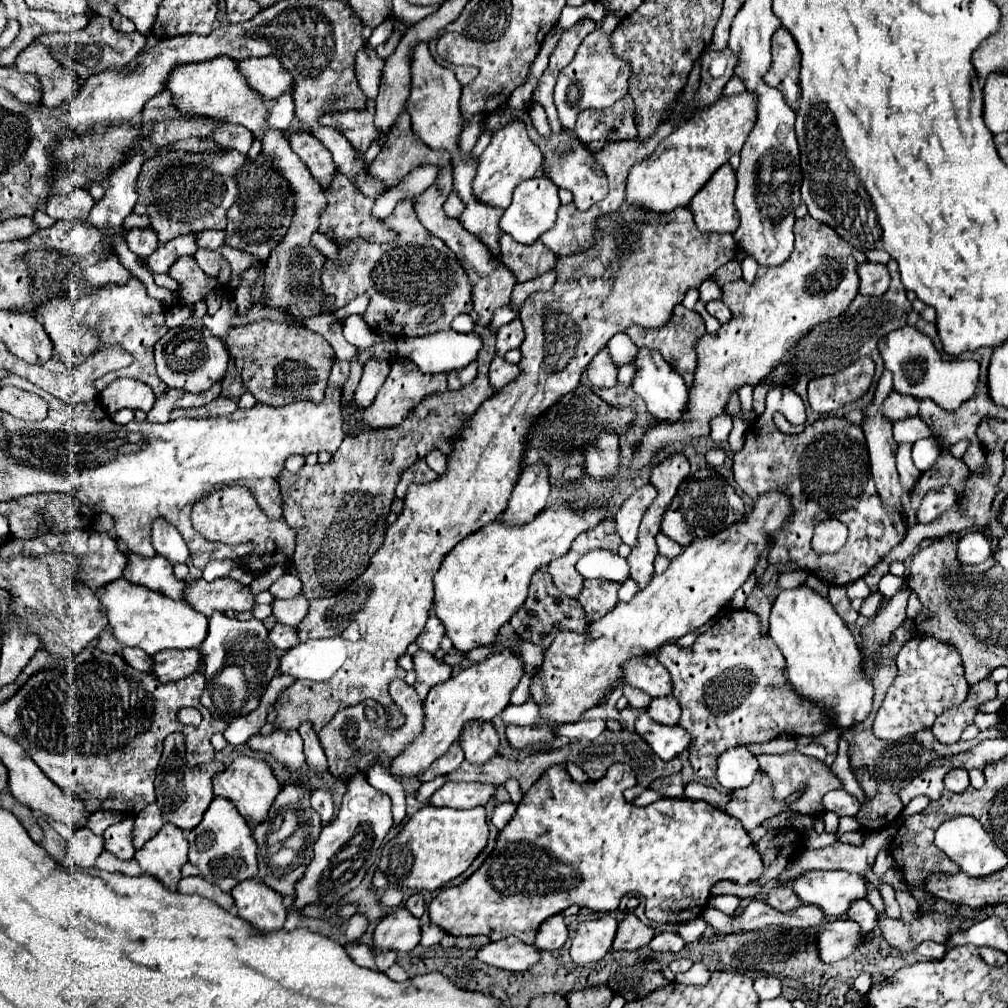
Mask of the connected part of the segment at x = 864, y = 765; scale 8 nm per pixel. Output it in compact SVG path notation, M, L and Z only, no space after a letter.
M880 703L874 705L874 711L870 713L870 717L864 723L860 723L856 727L850 727L848 731L842 733L842 737L850 743L850 767L852 767L852 771L866 769L876 779L876 783L878 783L876 797L870 799L870 797L864 795L864 803L862 803L860 811L856 813L856 821L860 823L860 827L864 831L880 831L886 825L890 825L892 821L896 821L896 817L902 811L902 801L898 797L900 789L904 785L908 785L910 779L914 779L928 763L932 763L938 757L948 757L948 755L956 755L956 753L968 751L968 749L972 749L976 743L980 743L984 739L998 739L998 737L1002 737L1002 733L1000 733L1002 723L1000 723L1000 725L996 725L992 729L980 731L974 741L958 741L954 745L940 745L940 741L936 741L936 737L932 735L930 729L918 731L916 735L910 735L910 737L900 739L896 743L894 741L882 741L882 739L874 737L874 733L872 733L872 719L874 719L874 713L876 713L878 705Z

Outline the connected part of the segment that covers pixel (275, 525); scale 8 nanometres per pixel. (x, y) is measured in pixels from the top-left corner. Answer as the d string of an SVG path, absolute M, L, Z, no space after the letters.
M240 485L234 487L222 487L208 497L200 499L192 507L192 525L194 529L204 535L210 541L220 541L226 545L238 545L238 543L252 543L254 549L248 553L246 567L252 573L266 573L276 565L290 567L292 565L292 553L296 543L296 531L288 527L284 519L272 519L260 511L256 505L256 499L252 497L250 489L244 489Z

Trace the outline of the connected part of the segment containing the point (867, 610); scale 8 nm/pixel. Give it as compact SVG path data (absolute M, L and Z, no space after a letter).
M872 593L864 603L862 603L862 607L860 607L860 615L864 615L864 617L874 617L876 615L876 611L878 611L878 607L880 607L880 603L882 603L882 595L880 593Z

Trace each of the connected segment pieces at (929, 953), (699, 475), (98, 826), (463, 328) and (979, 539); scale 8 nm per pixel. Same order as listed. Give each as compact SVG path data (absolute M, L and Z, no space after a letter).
M924 941L924 943L920 943L920 945L916 945L916 949L914 949L918 955L922 955L922 957L926 957L926 959L942 959L944 957L944 953L946 953L946 947L944 945L940 945L940 943L934 943L934 941Z
M698 469L690 477L686 477L678 493L672 501L672 505L666 509L662 519L662 533L674 539L678 545L686 547L696 537L714 535L720 529L728 529L728 525L734 525L742 521L744 517L744 501L736 495L736 491L712 469Z
M98 811L98 813L92 813L90 819L88 819L88 829L94 831L96 835L102 835L110 825L122 821L124 815L118 813L118 811Z
M458 315L454 321L452 321L452 329L454 331L460 331L460 333L470 333L474 329L474 321L470 315Z
M970 531L966 533L958 543L958 561L962 565L974 565L982 563L990 557L990 545L982 531Z

